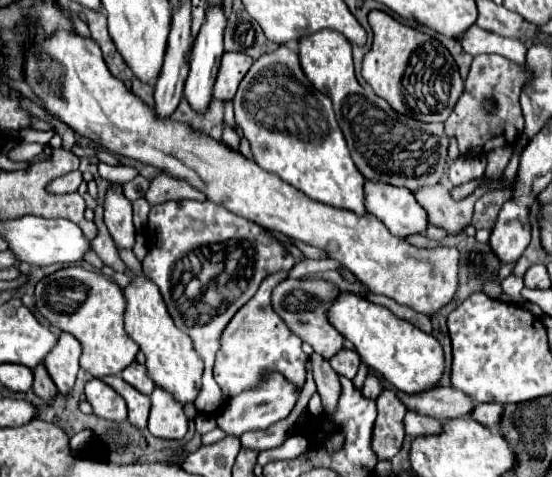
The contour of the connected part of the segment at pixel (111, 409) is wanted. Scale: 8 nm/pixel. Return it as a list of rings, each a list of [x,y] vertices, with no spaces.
[[[91,379],[85,385],[85,395],[97,417],[117,421],[117,423],[127,419],[127,405],[123,397],[115,393],[109,385],[105,385],[101,379]]]

